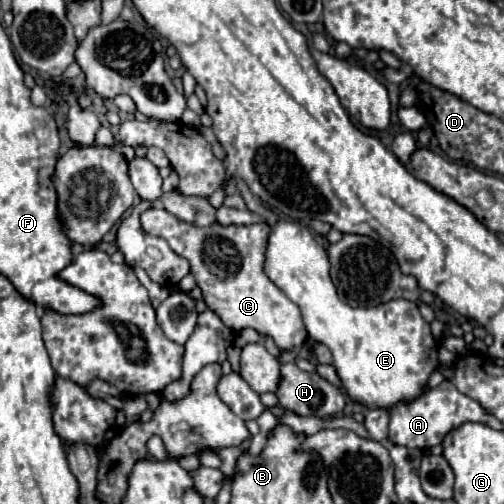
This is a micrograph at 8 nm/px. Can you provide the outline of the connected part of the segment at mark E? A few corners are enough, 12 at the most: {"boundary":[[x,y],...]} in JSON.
{"boundary":[[280,220],[266,274],[330,348],[352,402],[428,390],[438,340],[416,302],[344,304],[326,250]]}

